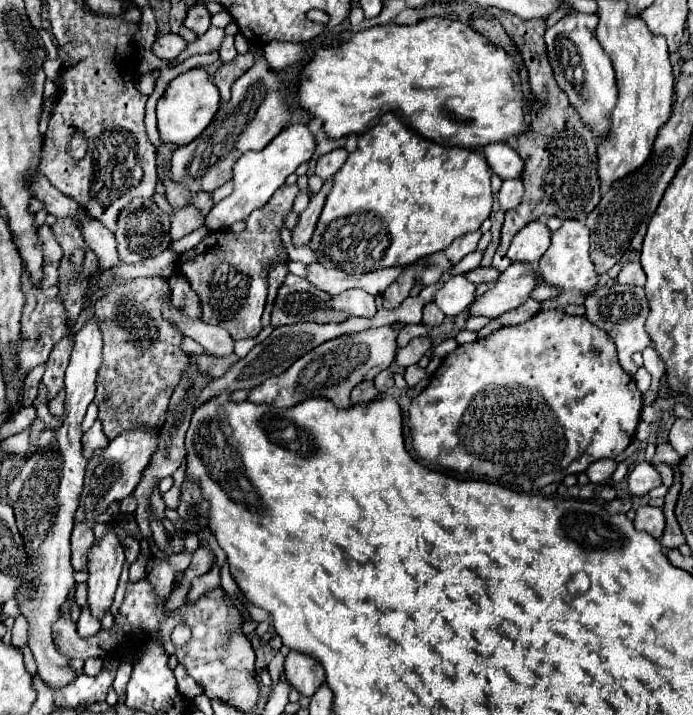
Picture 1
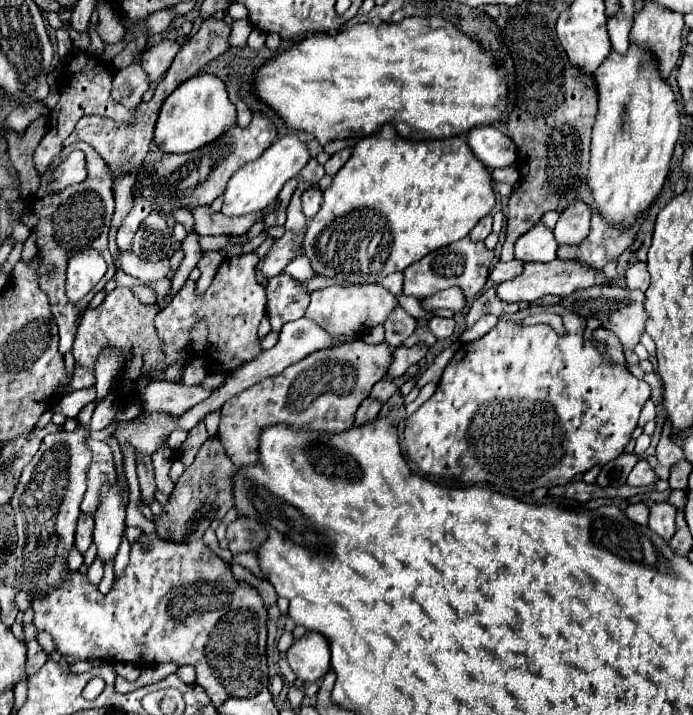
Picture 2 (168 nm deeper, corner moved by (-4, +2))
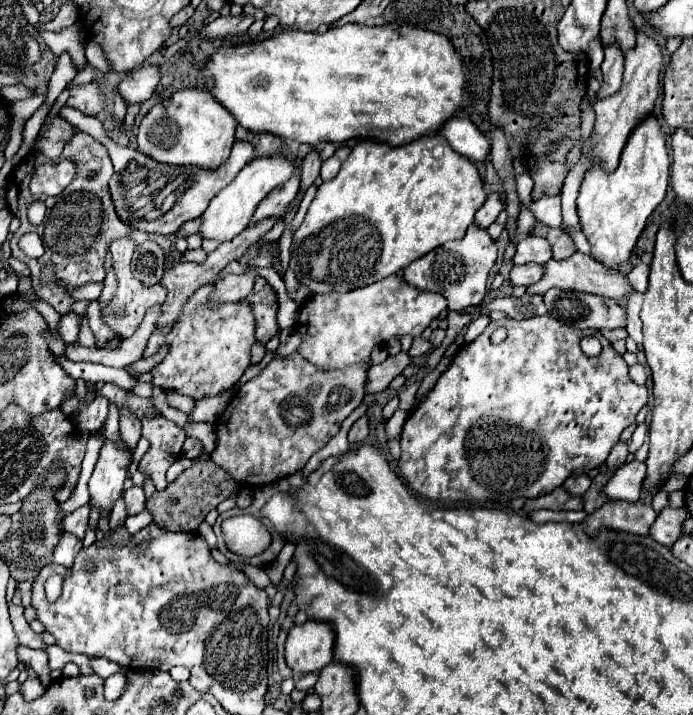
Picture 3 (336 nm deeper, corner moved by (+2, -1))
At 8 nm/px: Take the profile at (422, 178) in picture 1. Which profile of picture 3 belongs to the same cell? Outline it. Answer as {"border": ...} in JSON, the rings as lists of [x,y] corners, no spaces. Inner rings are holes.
{"border":[[[423,136],[395,148],[385,142],[361,140],[351,150],[339,174],[319,186],[303,224],[293,234],[289,266],[297,280],[313,294],[351,292],[403,270],[449,240],[461,240],[483,202],[485,190],[475,164],[459,156],[443,136]]]}

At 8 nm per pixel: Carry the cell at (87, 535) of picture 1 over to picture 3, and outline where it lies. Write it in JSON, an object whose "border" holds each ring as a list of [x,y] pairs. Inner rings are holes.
{"border":[[[89,504],[77,508],[75,512],[67,514],[63,518],[63,530],[69,532],[69,534],[75,534],[77,538],[83,538],[85,536],[85,530],[87,530],[87,522],[89,522]]]}

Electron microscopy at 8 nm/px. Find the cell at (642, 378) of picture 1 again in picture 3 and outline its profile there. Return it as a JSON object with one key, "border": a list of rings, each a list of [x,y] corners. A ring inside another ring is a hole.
{"border":[[[636,363],[630,366],[629,377],[631,380],[633,380],[633,382],[635,382],[635,384],[640,385],[640,386],[645,385],[647,375],[645,373],[645,369],[643,365],[641,365],[640,363]]]}

